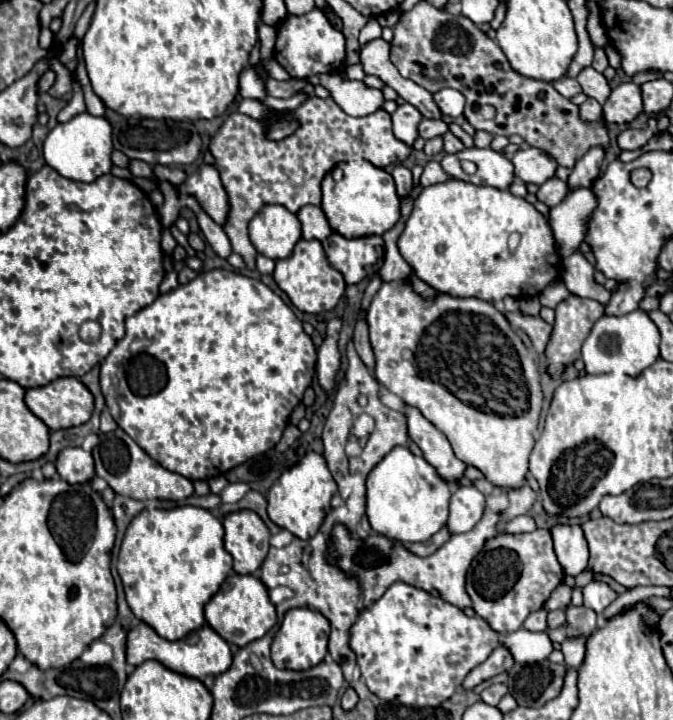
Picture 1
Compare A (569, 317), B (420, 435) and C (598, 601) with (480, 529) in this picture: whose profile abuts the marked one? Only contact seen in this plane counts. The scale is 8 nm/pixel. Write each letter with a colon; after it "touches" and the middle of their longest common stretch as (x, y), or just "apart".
A: apart
B: apart
C: apart

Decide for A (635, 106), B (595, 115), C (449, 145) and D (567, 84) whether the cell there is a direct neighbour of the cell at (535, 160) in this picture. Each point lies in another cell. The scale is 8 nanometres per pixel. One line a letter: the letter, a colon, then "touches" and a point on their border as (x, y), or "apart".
A: apart
B: apart
C: apart
D: apart

